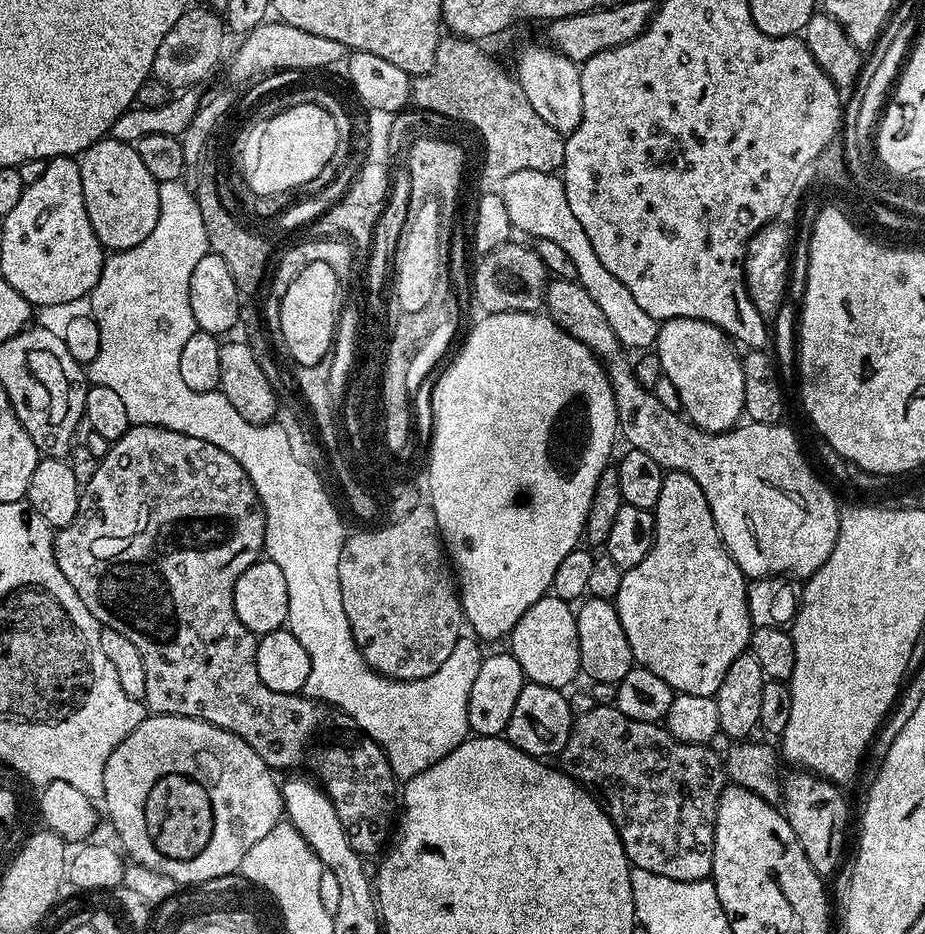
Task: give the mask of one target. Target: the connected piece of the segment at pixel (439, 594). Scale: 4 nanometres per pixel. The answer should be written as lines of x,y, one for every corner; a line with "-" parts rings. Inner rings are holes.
424,502
417,504
410,514
388,522
385,528
356,532
353,536
351,533
338,558
338,586
342,590
342,610
346,610
362,658
374,671
391,680
417,680
434,674
446,662
450,650
454,650
454,642
458,642
466,624
458,580
441,541
436,515

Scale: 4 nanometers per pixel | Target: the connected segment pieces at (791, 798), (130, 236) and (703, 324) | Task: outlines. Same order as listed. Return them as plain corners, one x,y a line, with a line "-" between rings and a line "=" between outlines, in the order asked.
803,770
793,771
793,776
783,781
782,811
790,822
810,866
814,866
821,878
840,864
844,856
844,831
848,828
848,800
843,796
841,785
823,776
=
105,138
91,144
78,160
86,214
105,249
121,252
138,246
158,222
159,183
146,170
132,144
=
674,318
659,325
654,351
660,359
663,379
674,382
674,390
680,399
683,415
703,432
727,432
728,429
737,427
738,421
744,416
741,357
738,352
736,356
735,350
737,351
733,341
724,335
722,329
715,328
704,320

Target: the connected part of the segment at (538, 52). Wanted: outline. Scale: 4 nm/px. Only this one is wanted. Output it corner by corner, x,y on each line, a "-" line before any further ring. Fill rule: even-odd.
532,44
521,50
520,57
516,60
516,68
514,67
514,75
520,81
522,90
526,90
530,106
538,110
542,122
550,122
554,130
567,134
578,126
582,118
580,69
575,62
565,58
555,48
541,44

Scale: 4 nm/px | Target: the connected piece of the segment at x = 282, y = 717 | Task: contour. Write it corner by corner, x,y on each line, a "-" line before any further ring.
132,424
126,430
126,434
122,434
120,440
111,441
108,452
100,458
98,470
94,470
94,478
90,478
90,482
83,485
78,514
74,522
70,522
70,526
59,529
55,533
52,549
58,562
58,570
66,574
66,582
74,586
74,594
82,598
86,610
94,614
94,618
100,625
110,630
118,630
118,634
123,634
130,642
134,642
134,647
142,658
142,666
146,670
146,694
143,703
153,713
161,716
194,718
213,724
215,728
232,732
235,736
243,738
273,770
303,769
300,767
308,760
308,751
316,740
316,731
324,720
326,708
325,705
303,694
270,690
270,686
266,686
266,682
258,678
256,665
258,637
255,632
242,626
242,618
238,618
234,610
234,586
247,568
261,559
264,552
264,507
260,505
260,495
254,490
246,470
234,458
230,458
226,450
214,446
214,442
194,438
178,430
153,424

